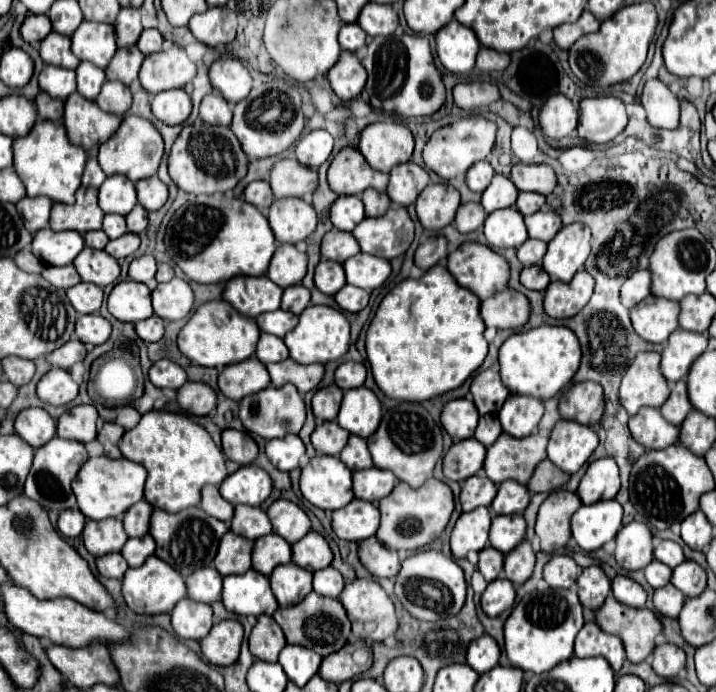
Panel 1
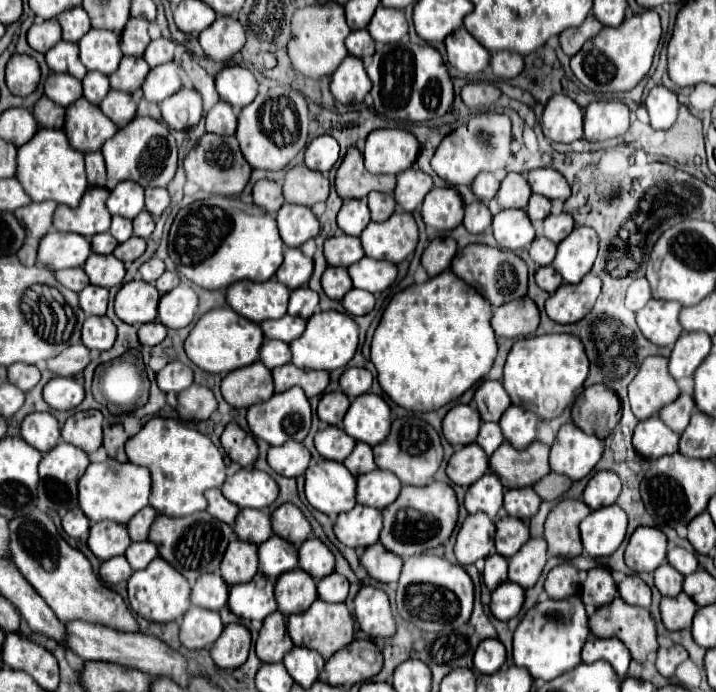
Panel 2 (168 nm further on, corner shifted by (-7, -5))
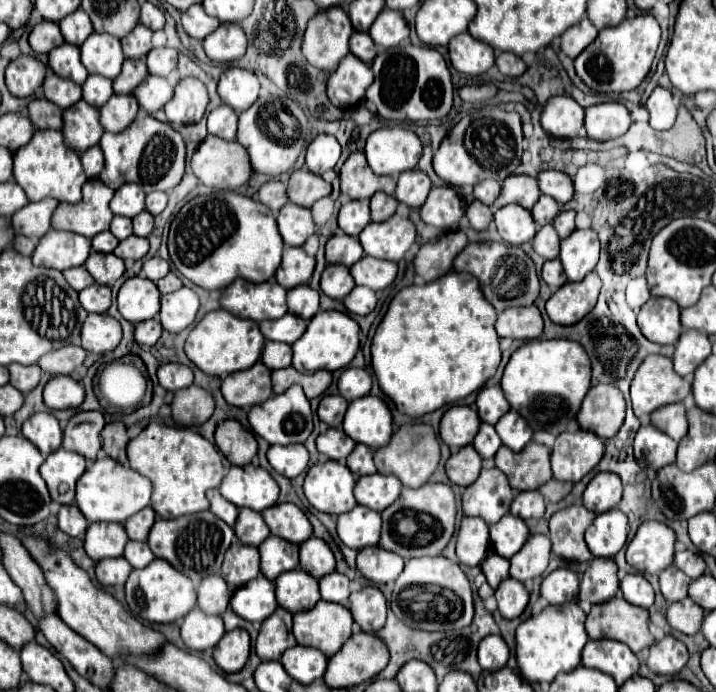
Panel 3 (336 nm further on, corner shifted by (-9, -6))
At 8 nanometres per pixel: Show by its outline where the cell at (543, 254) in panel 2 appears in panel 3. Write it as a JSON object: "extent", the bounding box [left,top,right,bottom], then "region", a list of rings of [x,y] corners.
{"extent":[533,225,559,259],"region":[[[553,225],[541,227],[537,235],[533,237],[533,249],[543,257],[543,259],[555,259],[559,255],[559,235]]]}

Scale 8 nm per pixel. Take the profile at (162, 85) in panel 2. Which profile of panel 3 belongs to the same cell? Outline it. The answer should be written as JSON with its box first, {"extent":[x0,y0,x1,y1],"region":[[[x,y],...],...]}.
{"extent":[133,75,173,113],"region":[[[147,75],[147,79],[143,79],[143,83],[139,83],[139,87],[133,91],[133,95],[139,101],[139,107],[143,111],[155,113],[155,111],[163,109],[163,105],[173,97],[173,87],[163,77]]]}

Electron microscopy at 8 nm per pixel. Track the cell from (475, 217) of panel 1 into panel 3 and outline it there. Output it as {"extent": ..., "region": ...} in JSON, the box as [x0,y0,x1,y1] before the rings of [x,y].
{"extent":[467,201,493,231],"region":[[[473,201],[467,205],[467,219],[469,219],[473,229],[483,231],[493,221],[493,211],[491,211],[491,207],[483,205],[481,201]]]}

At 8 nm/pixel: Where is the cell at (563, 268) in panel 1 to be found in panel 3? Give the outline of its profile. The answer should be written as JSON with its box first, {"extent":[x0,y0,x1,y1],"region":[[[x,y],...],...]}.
{"extent":[561,229,601,281],"region":[[[593,229],[571,233],[561,241],[561,263],[569,281],[581,281],[599,261],[601,244]]]}

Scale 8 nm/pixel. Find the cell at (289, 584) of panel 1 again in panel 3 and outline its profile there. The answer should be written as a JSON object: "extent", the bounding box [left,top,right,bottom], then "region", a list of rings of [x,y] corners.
{"extent":[275,569,321,613],"region":[[[303,569],[279,575],[279,579],[275,579],[275,591],[279,605],[289,613],[307,611],[315,607],[315,603],[321,599],[317,581],[311,575],[307,575]]]}

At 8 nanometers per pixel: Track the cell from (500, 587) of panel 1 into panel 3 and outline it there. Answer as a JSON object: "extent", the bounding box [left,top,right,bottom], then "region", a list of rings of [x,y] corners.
{"extent":[495,577,529,619],"region":[[[507,577],[495,591],[495,599],[499,603],[499,611],[505,619],[515,619],[523,613],[527,601],[529,601],[529,591],[525,589],[523,583],[517,579]]]}

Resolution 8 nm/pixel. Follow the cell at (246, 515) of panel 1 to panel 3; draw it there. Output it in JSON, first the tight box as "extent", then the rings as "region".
{"extent":[235,509,269,547],"region":[[[241,509],[237,523],[235,523],[235,535],[239,537],[241,543],[257,547],[259,543],[263,543],[269,537],[269,527],[263,521],[261,513],[257,513],[253,509]]]}

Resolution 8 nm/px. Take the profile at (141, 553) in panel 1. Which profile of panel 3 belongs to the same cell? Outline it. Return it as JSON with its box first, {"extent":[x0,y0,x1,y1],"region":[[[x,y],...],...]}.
{"extent":[123,541,155,569],"region":[[[135,541],[127,543],[127,547],[123,551],[123,557],[131,563],[133,569],[143,569],[155,559],[147,543],[135,543]]]}

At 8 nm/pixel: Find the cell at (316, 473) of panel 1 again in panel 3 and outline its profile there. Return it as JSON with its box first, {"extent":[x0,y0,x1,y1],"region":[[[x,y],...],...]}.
{"extent":[303,461,357,515],"region":[[[339,461],[317,463],[307,471],[303,491],[307,501],[323,513],[341,515],[351,511],[357,501],[353,497],[355,477],[349,467]]]}

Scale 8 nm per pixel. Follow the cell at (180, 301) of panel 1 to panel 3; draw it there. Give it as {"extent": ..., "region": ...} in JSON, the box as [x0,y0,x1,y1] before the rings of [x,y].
{"extent":[159,287,199,333],"region":[[[181,287],[175,293],[161,295],[159,323],[169,333],[181,333],[189,325],[193,325],[197,311],[199,311],[197,293],[189,287]]]}

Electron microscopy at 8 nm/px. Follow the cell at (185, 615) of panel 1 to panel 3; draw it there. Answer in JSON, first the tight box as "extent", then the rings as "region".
{"extent":[181,607,225,651],"region":[[[197,607],[191,609],[187,617],[181,621],[181,639],[193,651],[213,649],[223,637],[223,633],[225,633],[223,619],[217,615],[215,617],[205,615]]]}

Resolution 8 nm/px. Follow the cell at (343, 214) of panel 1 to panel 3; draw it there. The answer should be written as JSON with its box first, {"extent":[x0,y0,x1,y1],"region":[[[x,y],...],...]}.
{"extent":[339,201,369,235],"region":[[[347,201],[339,209],[339,227],[347,235],[359,235],[369,221],[369,201]]]}

